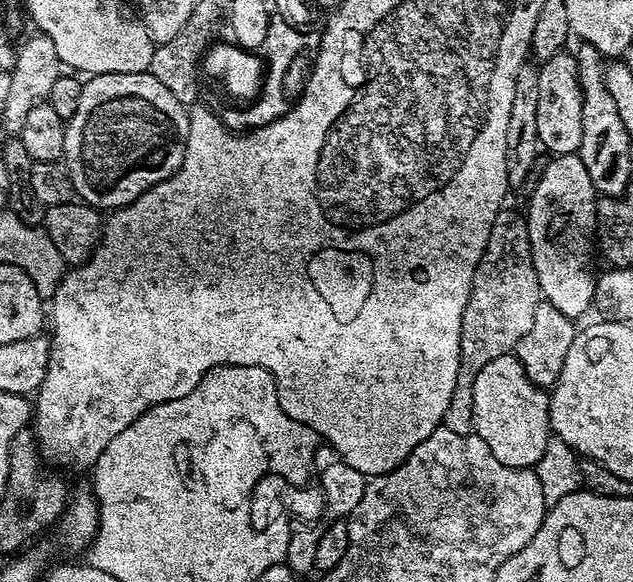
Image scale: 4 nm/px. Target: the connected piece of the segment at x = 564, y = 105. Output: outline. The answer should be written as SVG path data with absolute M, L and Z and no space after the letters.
M571 51L554 54L554 58L539 65L538 78L538 138L549 153L570 156L579 150L582 139L583 90L579 85L578 62Z

